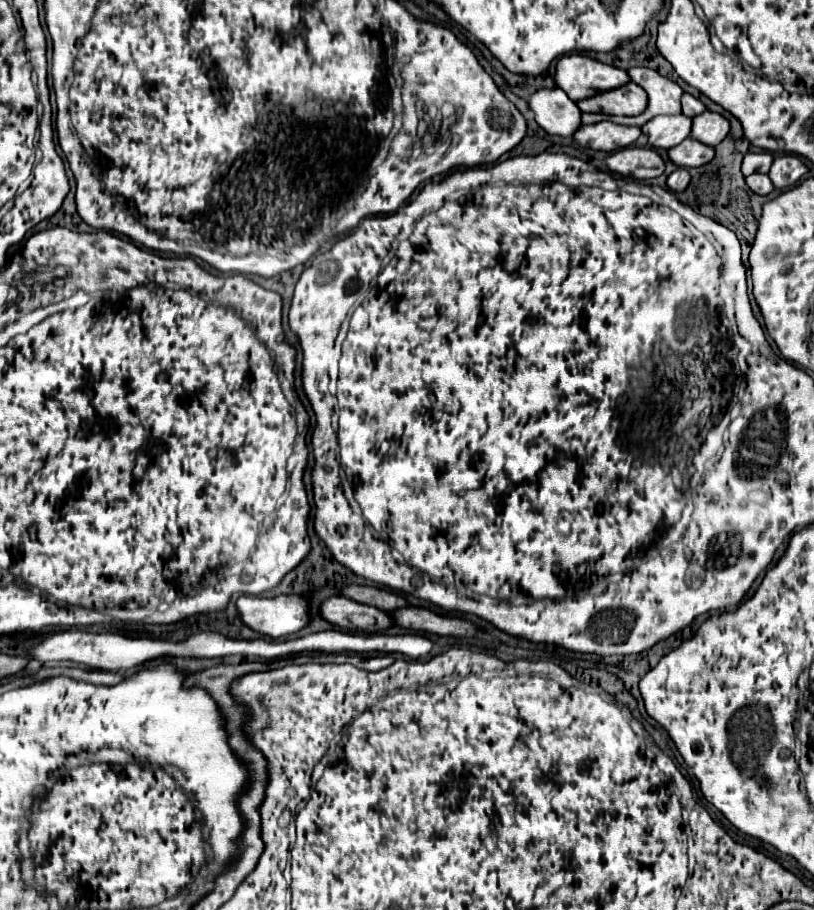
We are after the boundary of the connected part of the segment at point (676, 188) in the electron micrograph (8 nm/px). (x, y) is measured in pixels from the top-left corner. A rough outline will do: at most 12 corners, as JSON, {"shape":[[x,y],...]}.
{"shape":[[685,168],[667,178],[667,186],[673,192],[683,192],[691,180]]}

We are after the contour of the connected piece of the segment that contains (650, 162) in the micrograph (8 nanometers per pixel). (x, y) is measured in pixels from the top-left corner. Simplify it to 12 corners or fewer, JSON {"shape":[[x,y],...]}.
{"shape":[[623,148],[605,158],[611,172],[635,180],[663,174],[651,148]]}

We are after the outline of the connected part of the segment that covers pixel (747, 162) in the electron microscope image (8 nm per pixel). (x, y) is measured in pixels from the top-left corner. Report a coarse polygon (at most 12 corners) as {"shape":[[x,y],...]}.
{"shape":[[771,152],[745,154],[741,172],[769,172]]}

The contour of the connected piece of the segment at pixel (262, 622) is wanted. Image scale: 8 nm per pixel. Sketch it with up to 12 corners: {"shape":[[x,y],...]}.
{"shape":[[241,596],[245,626],[271,638],[309,624],[305,596]]}

